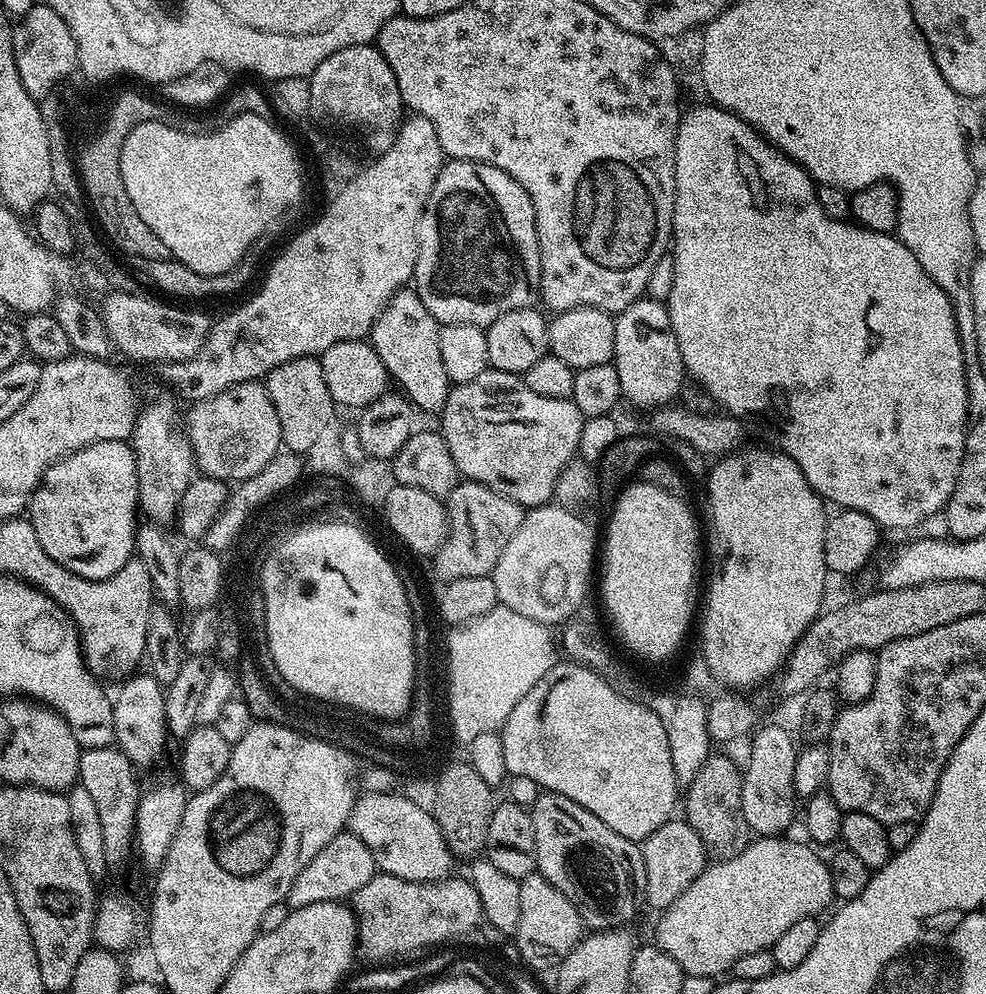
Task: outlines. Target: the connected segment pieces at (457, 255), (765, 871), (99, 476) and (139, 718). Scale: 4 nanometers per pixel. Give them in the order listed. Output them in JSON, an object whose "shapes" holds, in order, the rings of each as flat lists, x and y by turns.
{"shapes":[[[449,159,440,168,438,178,434,182,434,190,430,190,430,198,426,202,418,226,418,254,416,255,414,290,422,298,426,310,430,310,430,314,434,314,434,318,442,326,465,324,487,329,488,325,494,322,494,318,502,318,502,314,506,314,510,310,533,307,540,295,540,247,538,246,538,230,530,194,526,194,526,190,522,190,522,186,518,186,518,182,514,182,514,178,510,178,510,174,506,174,494,166,483,164,477,160]],[[756,838,745,846,742,854,709,863,704,872,698,874,690,886,686,886,684,893,659,913,654,943,666,950,666,954,670,954,678,966,682,966,685,976,720,978,731,973,738,958,758,950,771,950,774,942,778,942,778,938,782,938,782,934,786,934,794,922,802,922,802,918,811,916,819,917,820,911,834,900,832,869,825,857,823,860,816,853,819,851,807,843,799,844,796,840,788,839]],[[122,440,94,442,48,467,36,487,36,493,32,495,26,516,34,526,34,534,38,534,38,542,42,542,42,550,46,550,54,562,87,580,101,580,110,578,110,574,118,574,118,570,122,570,122,566,133,559,139,502,138,470,131,443]],[[136,674,123,681,119,688,120,693,114,696,112,705,115,743,137,769,144,770,163,754,164,743,170,740,162,685,153,676]]]}

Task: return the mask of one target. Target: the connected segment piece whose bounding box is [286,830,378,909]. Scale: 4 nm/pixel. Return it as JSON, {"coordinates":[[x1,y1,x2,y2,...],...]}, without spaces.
{"coordinates":[[342,831,333,840,326,842,326,846,322,846,322,850,310,858,310,866,306,866,302,874,294,878,294,886,290,886,286,903,289,909,293,909,314,906,314,902,347,901,358,890,362,890,362,886,366,886,366,882,370,882,377,871,376,859,366,842,362,842,362,838,353,832]]}

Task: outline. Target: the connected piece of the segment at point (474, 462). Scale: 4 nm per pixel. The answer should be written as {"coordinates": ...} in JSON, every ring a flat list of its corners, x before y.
{"coordinates":[[489,370,478,374,478,378,474,378,470,382,449,387,448,397,444,403,444,410,439,413,438,416,438,420,440,420,438,431,440,435,443,436,446,446,450,446,450,458,454,458,454,466,459,470,463,479,478,482,482,486,486,486,490,490,494,490,498,494,510,498,514,502,518,502,521,508,527,510,541,507,555,497,558,474,562,474,565,466,568,465,578,453,578,438,582,434,582,426,584,425,585,419,578,410,576,403,571,399,559,400,558,398,542,398,542,394,534,394,534,390,530,390,530,386,526,386,523,379,521,379,517,373]]}

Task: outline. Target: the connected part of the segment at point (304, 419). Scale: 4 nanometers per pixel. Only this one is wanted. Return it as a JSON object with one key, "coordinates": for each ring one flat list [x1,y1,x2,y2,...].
{"coordinates":[[303,356,278,366,266,377,266,387,274,410,278,410,280,438,287,451,297,454,311,453,314,442,333,423,334,403,326,388,323,366,314,356]]}

